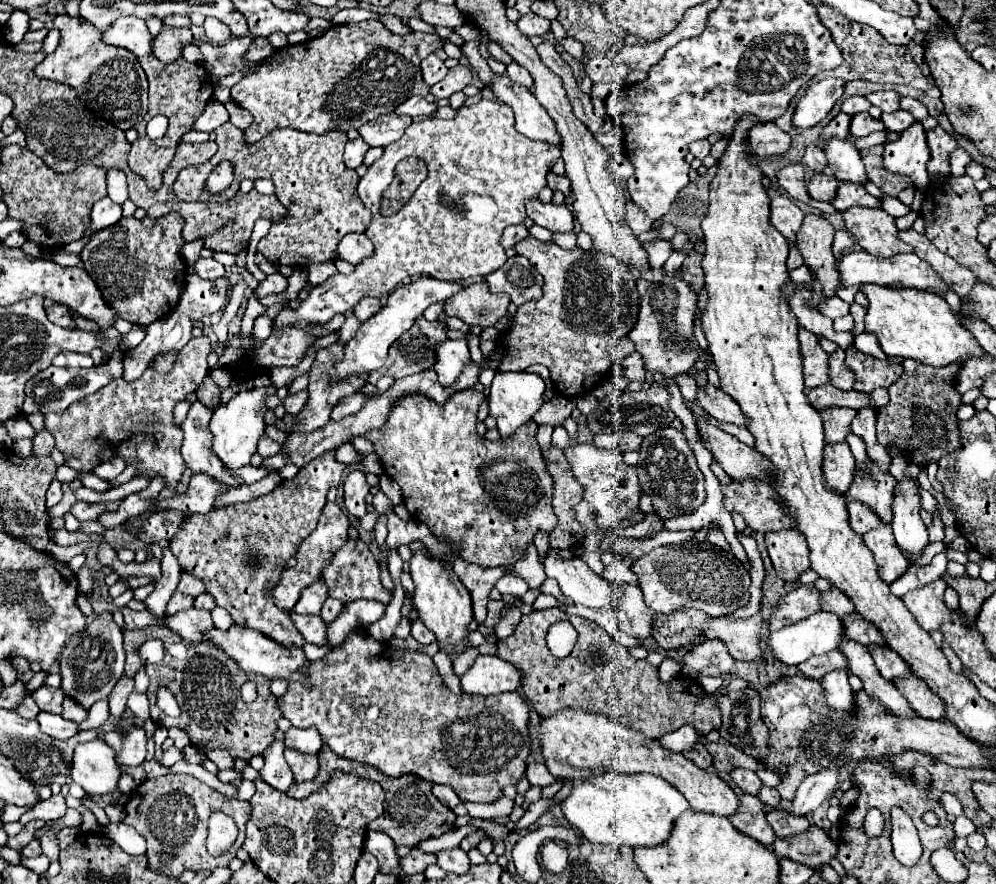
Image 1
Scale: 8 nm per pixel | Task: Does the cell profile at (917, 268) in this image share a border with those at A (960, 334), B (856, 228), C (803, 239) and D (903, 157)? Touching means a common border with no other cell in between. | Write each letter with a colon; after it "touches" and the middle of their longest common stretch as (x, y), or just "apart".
A: touches (876, 284)
B: touches (880, 256)
C: touches (837, 273)
D: apart

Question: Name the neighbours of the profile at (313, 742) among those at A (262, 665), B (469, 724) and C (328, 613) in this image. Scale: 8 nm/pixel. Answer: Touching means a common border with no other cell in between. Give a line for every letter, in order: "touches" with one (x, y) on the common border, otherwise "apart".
A: apart
B: touches (309, 727)
C: apart

